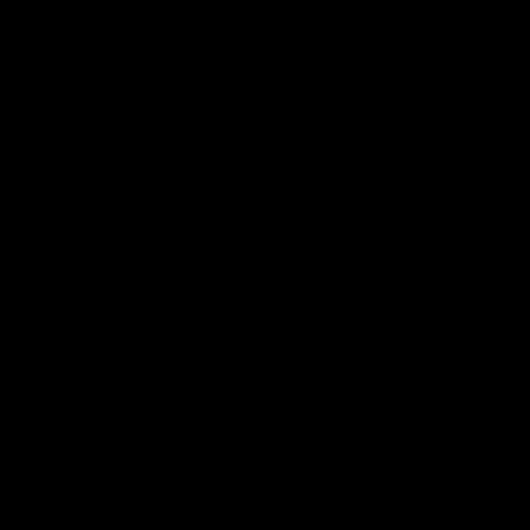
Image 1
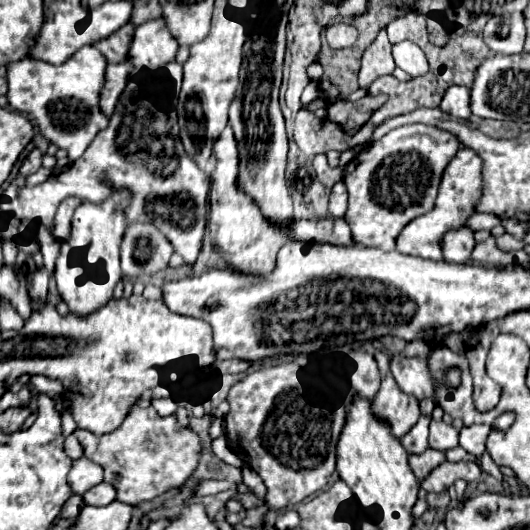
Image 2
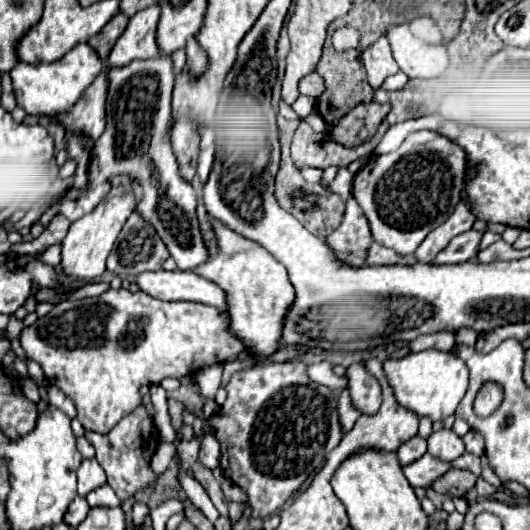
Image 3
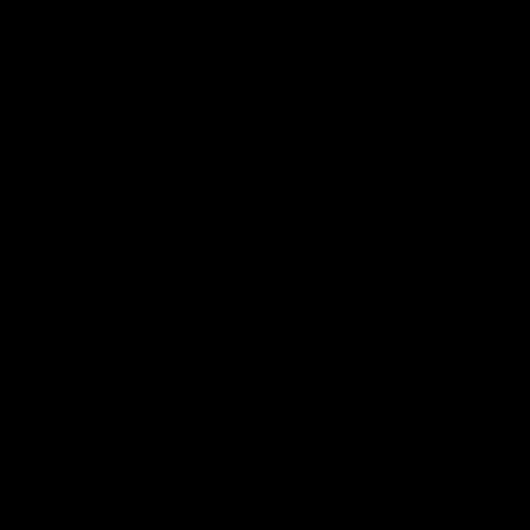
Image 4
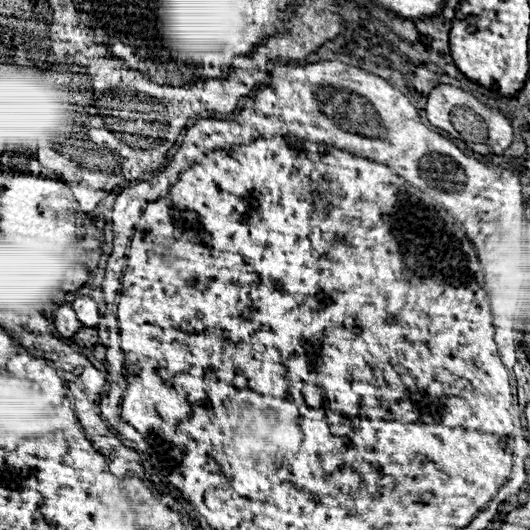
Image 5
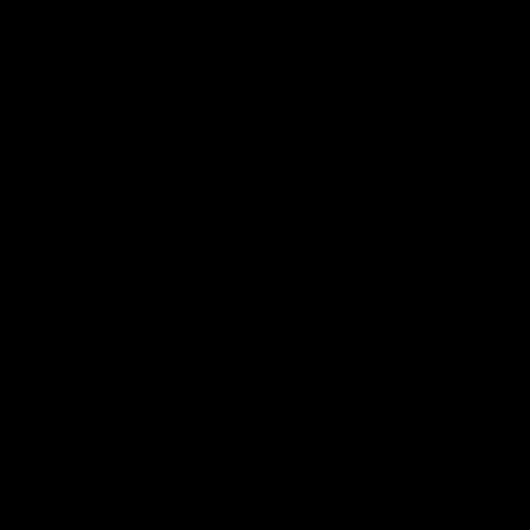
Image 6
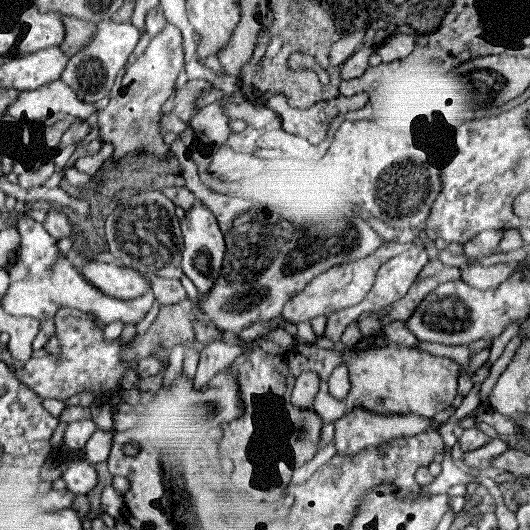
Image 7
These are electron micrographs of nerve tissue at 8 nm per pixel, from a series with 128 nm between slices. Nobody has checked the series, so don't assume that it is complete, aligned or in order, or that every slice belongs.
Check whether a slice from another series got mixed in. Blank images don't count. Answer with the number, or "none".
5

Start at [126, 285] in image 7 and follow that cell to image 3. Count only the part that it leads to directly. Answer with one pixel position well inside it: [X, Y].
[164, 285]

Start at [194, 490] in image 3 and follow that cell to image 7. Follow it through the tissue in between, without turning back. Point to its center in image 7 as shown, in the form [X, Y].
[215, 357]

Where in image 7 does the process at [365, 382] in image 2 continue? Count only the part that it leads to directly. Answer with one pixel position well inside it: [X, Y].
[360, 430]

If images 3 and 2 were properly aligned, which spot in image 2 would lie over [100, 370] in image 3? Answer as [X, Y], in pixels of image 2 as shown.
[105, 384]

